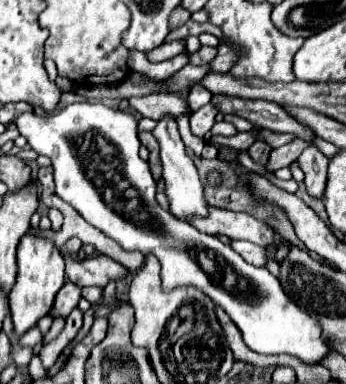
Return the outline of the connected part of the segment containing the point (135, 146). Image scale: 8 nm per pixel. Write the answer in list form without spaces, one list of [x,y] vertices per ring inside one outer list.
[[[72,103],[62,111],[56,111],[48,117],[38,117],[34,113],[24,113],[16,119],[20,135],[24,135],[30,147],[38,155],[46,155],[52,159],[54,167],[54,183],[56,193],[70,203],[90,225],[100,229],[104,235],[112,237],[126,251],[140,251],[144,255],[156,255],[162,265],[162,287],[164,291],[172,291],[176,287],[196,287],[204,291],[216,305],[220,305],[236,327],[242,331],[244,343],[264,355],[288,353],[300,357],[304,363],[318,363],[326,351],[328,343],[320,335],[320,325],[306,311],[300,311],[288,295],[282,291],[280,281],[270,275],[264,267],[256,267],[246,263],[230,245],[222,243],[218,237],[196,231],[196,227],[188,221],[176,219],[168,209],[162,209],[156,201],[156,181],[152,179],[148,161],[140,159],[140,139],[136,131],[136,117],[124,113],[120,109],[110,109],[102,103]]]

